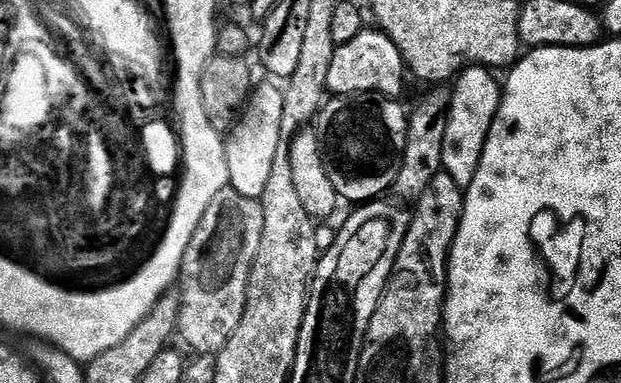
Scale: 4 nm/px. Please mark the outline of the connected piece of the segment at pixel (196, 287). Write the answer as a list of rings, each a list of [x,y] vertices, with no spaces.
[[[239,196],[236,199],[231,223],[227,226],[227,235],[211,254],[215,262],[235,262],[231,270],[236,278],[226,278],[223,274],[191,274],[187,278],[187,287],[181,293],[177,334],[199,354],[218,355],[223,345],[234,336],[244,312],[249,308],[246,274],[251,270],[251,261],[261,254],[265,212],[258,197]]]

